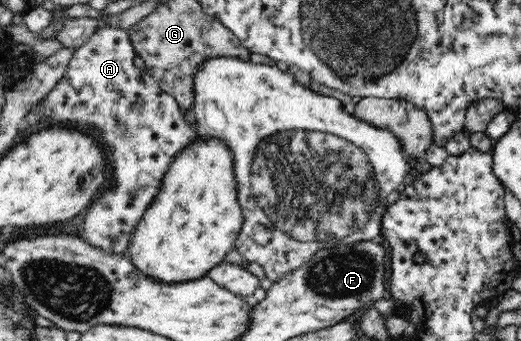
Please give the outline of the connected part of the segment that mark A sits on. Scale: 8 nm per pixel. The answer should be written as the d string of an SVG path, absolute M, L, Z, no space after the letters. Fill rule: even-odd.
M99 24L94 35L82 47L67 59L67 70L56 87L42 100L44 116L56 119L65 125L76 125L78 129L90 127L92 131L100 131L100 137L110 153L110 165L114 179L108 189L90 204L84 217L85 239L94 247L106 252L127 252L134 229L144 216L146 209L152 204L154 197L162 186L162 178L172 163L174 155L198 139L200 135L184 120L184 110L174 97L162 91L159 82L146 69L134 66L134 46L130 41L128 30L120 27Z

